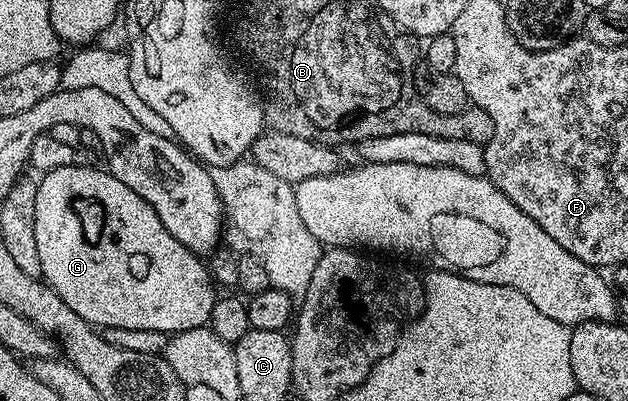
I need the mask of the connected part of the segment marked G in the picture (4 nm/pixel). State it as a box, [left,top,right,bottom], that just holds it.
[33,166,217,334]

